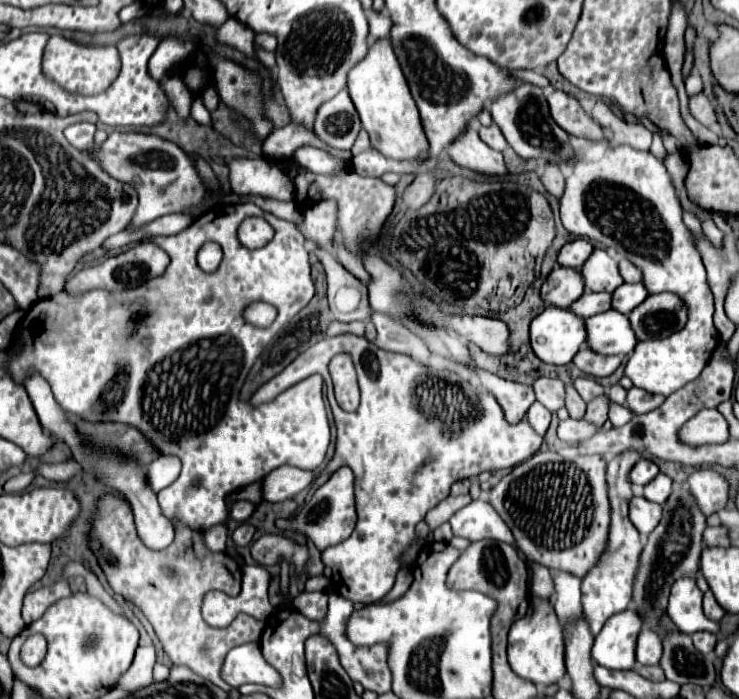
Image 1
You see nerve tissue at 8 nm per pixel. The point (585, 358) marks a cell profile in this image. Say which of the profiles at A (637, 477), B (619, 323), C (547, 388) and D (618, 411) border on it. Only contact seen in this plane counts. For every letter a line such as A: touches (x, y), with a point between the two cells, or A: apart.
A: apart
B: touches (600, 353)
C: apart
D: apart

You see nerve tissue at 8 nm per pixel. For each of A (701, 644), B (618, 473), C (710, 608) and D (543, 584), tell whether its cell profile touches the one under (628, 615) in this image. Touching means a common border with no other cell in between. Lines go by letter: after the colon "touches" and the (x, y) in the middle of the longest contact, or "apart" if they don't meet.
A: apart
B: touches (610, 617)
C: apart
D: apart

